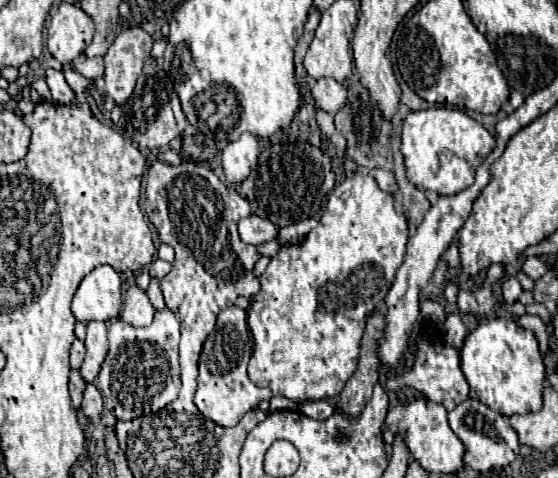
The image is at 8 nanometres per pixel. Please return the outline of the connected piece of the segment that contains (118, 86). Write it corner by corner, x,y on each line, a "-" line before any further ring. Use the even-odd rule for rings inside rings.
140,26
122,30
104,56
106,94
120,106
134,92
136,78
142,74
146,56
152,50
152,36

